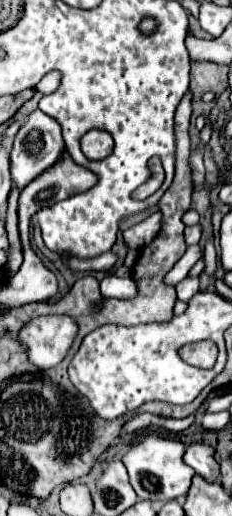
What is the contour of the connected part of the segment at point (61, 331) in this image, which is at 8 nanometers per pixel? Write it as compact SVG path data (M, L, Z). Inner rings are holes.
M41 316L21 330L21 340L27 344L31 362L47 370L65 358L75 334L77 324L71 316Z

